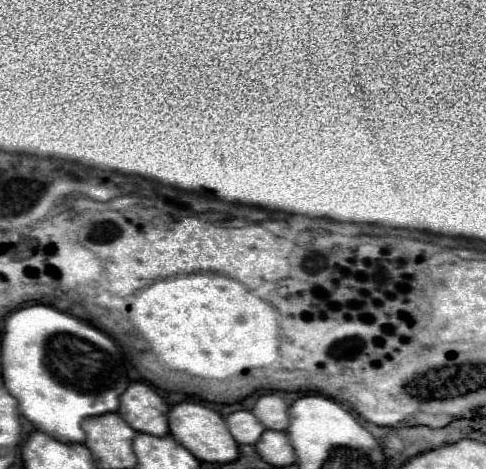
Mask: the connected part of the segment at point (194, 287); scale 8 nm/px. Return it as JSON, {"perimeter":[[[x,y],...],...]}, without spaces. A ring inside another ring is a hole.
{"perimeter":[[[184,273],[178,277],[168,277],[140,289],[132,297],[128,311],[132,325],[148,341],[150,351],[170,369],[184,371],[202,379],[228,379],[248,369],[260,369],[272,365],[280,355],[280,325],[278,311],[268,301],[256,297],[240,281],[212,273]]]}

